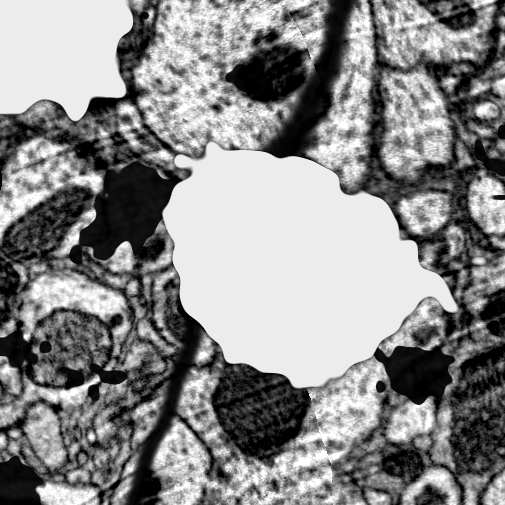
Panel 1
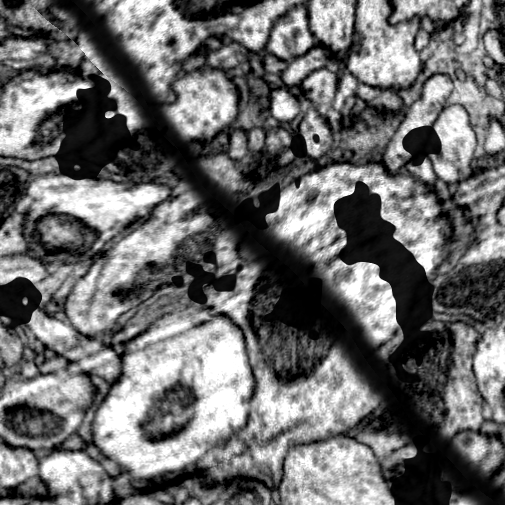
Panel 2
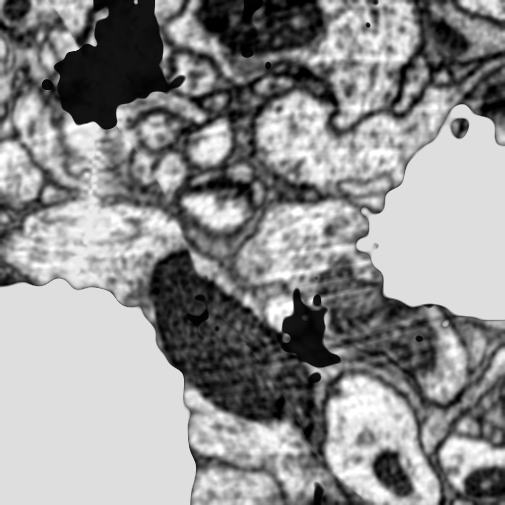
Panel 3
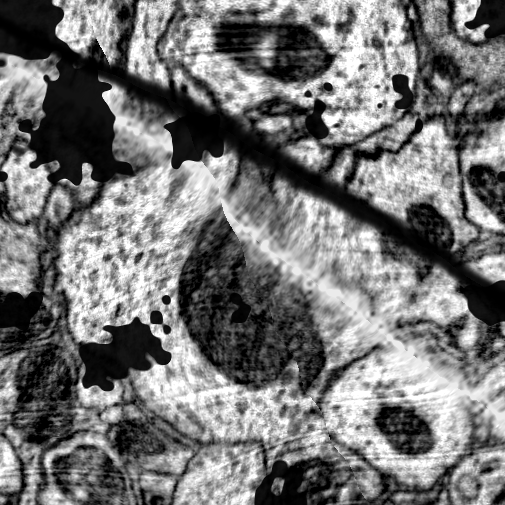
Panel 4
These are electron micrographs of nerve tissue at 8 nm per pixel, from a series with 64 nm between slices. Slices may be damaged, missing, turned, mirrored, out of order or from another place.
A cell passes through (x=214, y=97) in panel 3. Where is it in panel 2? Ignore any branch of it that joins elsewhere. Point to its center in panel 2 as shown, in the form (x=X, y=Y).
(x=273, y=65)

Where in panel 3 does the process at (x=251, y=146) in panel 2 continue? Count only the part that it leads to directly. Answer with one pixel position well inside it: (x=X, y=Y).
(x=239, y=173)

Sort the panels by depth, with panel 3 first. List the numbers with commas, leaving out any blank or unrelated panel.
3, 2, 4, 1

